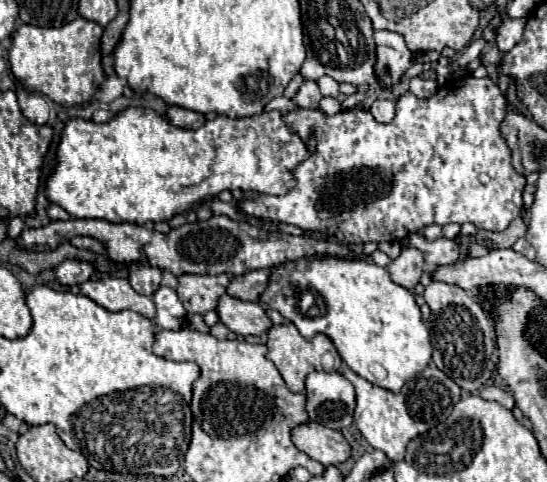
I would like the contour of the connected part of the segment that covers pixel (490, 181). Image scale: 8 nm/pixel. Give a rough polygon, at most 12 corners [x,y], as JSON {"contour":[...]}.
{"contour":[[463,76],[425,100],[287,112],[317,152],[241,212],[343,244],[427,224],[501,232],[525,178],[507,100]]}

